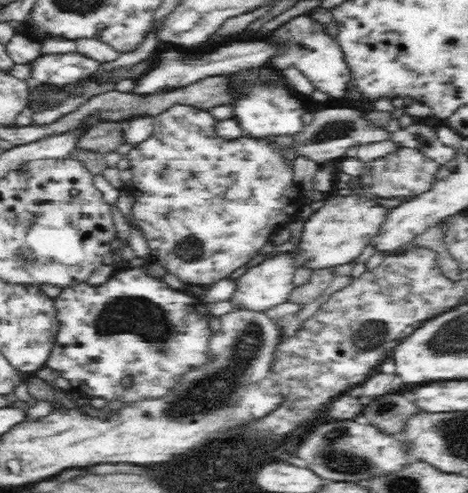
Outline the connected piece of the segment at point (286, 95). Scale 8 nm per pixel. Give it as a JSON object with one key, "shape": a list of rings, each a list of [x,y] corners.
{"shape":[[[285,84],[283,86],[255,86],[255,88],[243,88],[241,86],[241,100],[237,100],[237,114],[239,124],[247,130],[253,132],[253,136],[271,136],[271,135],[292,135],[298,133],[305,124],[303,123],[303,114],[308,110],[307,100],[301,100],[293,95],[292,90]]]}

